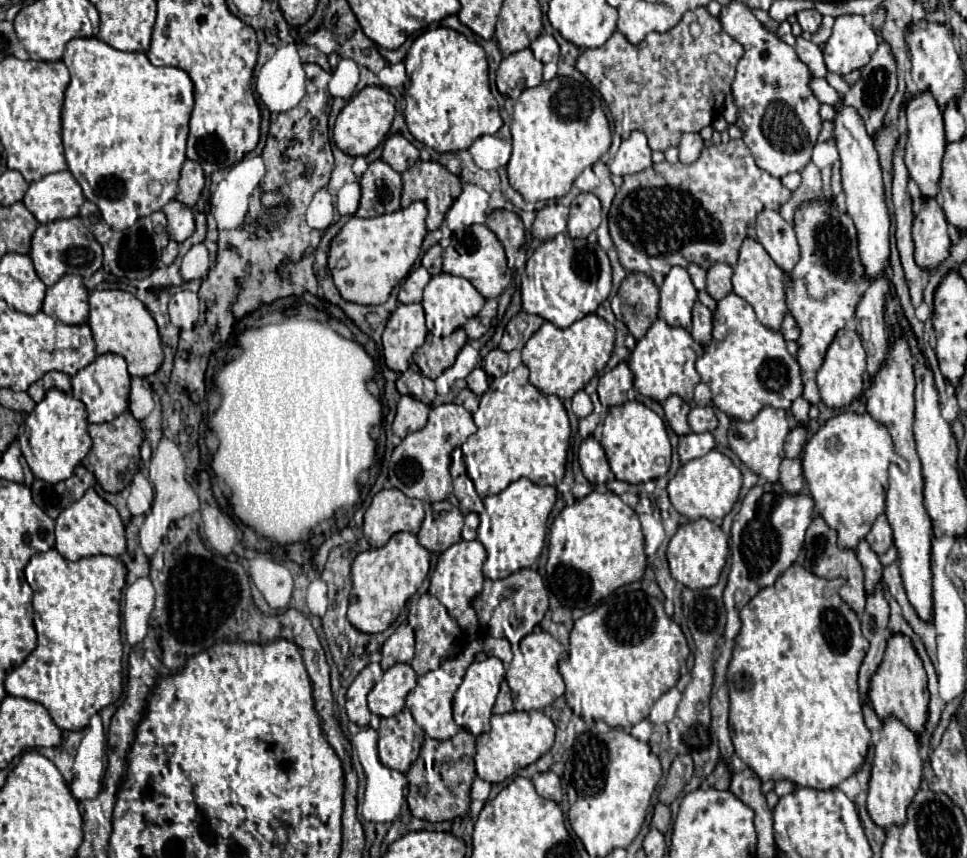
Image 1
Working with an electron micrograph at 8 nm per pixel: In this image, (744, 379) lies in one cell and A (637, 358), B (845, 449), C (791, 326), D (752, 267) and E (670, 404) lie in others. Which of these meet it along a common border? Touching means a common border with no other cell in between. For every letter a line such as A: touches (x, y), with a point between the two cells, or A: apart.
A: touches (696, 362)
B: apart
C: touches (782, 335)
D: touches (754, 312)
E: apart

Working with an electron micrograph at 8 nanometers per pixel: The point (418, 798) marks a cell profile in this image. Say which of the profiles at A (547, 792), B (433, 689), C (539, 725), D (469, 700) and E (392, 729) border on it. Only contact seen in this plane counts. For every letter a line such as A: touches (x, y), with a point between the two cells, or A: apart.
A: apart
B: touches (443, 739)
C: touches (473, 757)
D: touches (468, 731)
E: touches (417, 757)

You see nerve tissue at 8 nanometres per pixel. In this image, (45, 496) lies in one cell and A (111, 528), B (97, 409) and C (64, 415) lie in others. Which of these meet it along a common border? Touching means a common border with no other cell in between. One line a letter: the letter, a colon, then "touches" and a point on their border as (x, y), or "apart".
A: touches (72, 502)
B: apart
C: touches (59, 481)

